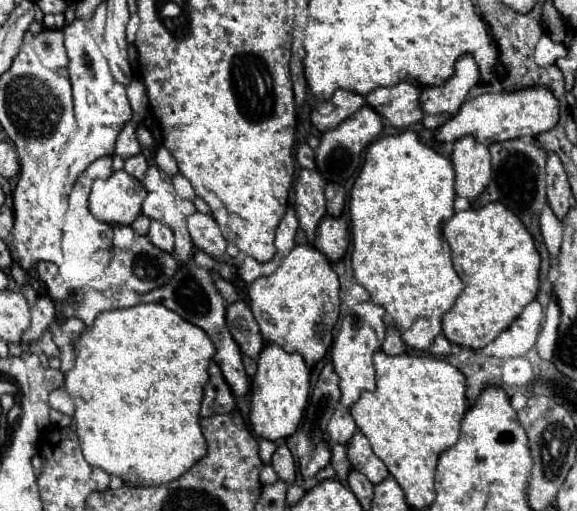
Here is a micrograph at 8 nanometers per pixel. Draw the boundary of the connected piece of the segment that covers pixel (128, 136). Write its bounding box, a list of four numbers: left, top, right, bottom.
[115,119,141,159]

